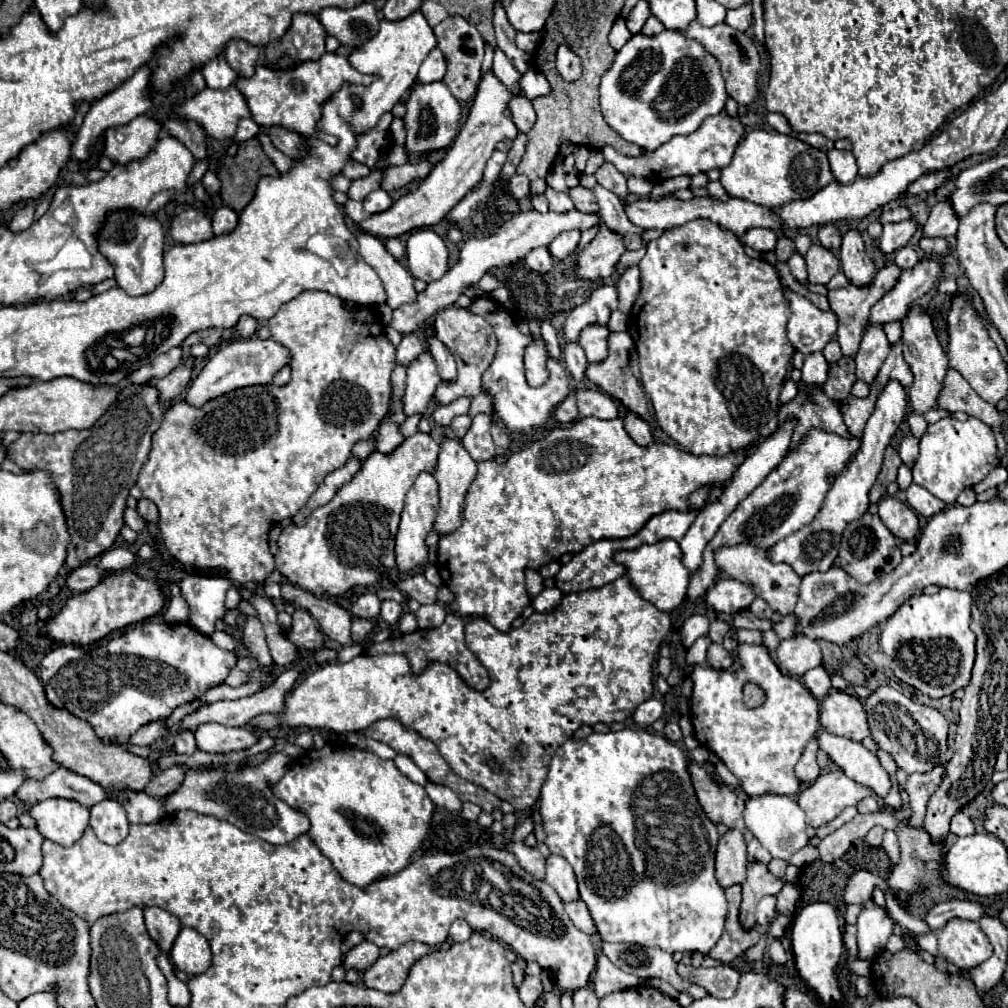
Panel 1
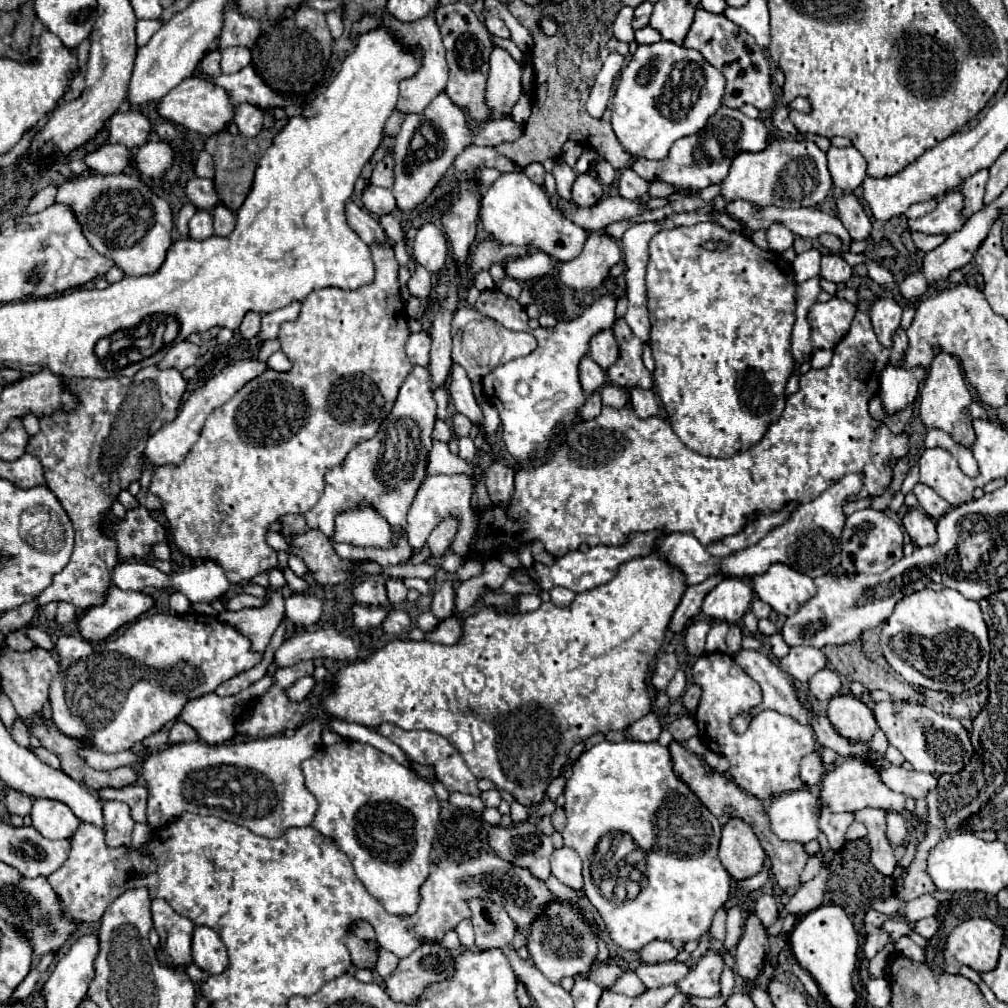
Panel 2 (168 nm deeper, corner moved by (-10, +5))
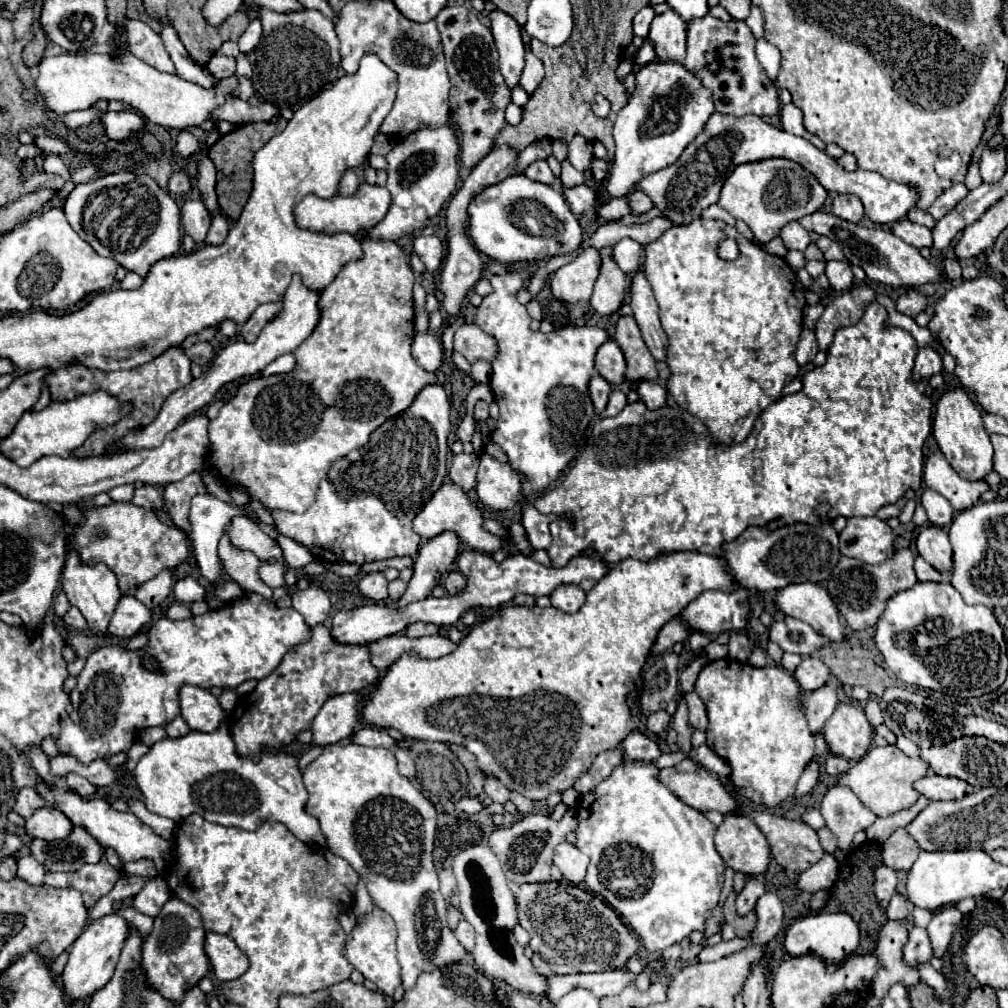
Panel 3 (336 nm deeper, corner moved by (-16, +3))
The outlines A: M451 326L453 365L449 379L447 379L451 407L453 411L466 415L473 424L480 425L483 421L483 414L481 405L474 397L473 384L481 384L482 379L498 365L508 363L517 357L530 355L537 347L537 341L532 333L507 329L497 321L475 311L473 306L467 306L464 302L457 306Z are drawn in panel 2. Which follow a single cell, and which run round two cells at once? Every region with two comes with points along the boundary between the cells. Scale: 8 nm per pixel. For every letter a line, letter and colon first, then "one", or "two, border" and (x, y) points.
A: two, border (453, 362), (457, 362), (463, 368), (472, 384)

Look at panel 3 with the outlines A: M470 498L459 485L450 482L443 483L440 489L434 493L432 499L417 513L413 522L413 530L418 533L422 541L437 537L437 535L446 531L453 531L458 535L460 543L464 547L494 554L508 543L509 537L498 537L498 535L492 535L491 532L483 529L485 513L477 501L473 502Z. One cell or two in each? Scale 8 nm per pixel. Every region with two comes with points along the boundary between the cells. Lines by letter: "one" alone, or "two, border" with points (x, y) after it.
A: one

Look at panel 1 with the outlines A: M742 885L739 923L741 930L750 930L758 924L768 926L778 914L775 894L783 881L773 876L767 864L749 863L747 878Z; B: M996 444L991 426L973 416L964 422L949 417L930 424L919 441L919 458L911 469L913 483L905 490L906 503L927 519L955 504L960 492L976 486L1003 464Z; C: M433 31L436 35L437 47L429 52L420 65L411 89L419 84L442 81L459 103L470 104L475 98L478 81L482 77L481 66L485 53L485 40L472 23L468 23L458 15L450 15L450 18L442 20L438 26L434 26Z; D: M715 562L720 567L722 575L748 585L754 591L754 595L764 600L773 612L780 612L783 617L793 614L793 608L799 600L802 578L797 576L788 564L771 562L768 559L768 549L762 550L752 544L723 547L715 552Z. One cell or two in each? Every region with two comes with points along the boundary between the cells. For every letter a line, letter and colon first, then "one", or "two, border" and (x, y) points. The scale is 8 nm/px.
A: two, border (774, 895), (764, 895), (755, 905), (754, 917), (757, 923)
B: two, border (913, 483), (915, 482), (925, 487), (947, 506)
C: two, border (436, 47), (440, 50), (446, 64), (446, 71), (441, 80)
D: one

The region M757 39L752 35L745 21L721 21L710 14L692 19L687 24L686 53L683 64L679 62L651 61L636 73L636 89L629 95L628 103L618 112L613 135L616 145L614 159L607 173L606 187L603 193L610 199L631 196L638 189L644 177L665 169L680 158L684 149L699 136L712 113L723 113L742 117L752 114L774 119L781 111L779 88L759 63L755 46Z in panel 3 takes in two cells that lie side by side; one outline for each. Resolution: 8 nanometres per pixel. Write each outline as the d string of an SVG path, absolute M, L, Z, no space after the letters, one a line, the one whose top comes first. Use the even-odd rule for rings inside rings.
M710 14L692 19L687 24L684 67L697 74L711 93L714 112L742 117L752 114L774 119L781 111L779 88L759 63L755 46L757 39L745 21L721 21Z
M651 61L645 67L641 67L640 71L636 73L635 80L636 89L629 95L626 106L618 112L613 127L616 151L613 161L610 163L606 187L603 190L603 193L610 199L631 196L631 193L638 189L638 184L644 177L676 162L687 145L699 136L706 121L714 113L714 103L710 91L704 87L697 74L693 74L679 62Z

